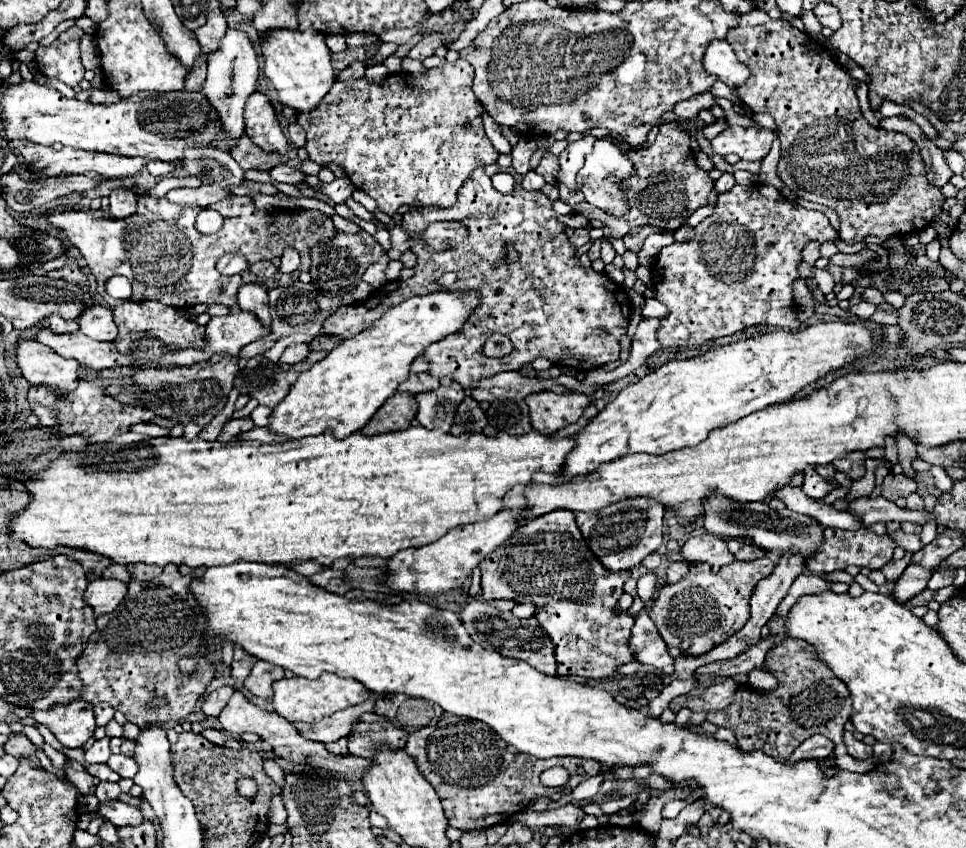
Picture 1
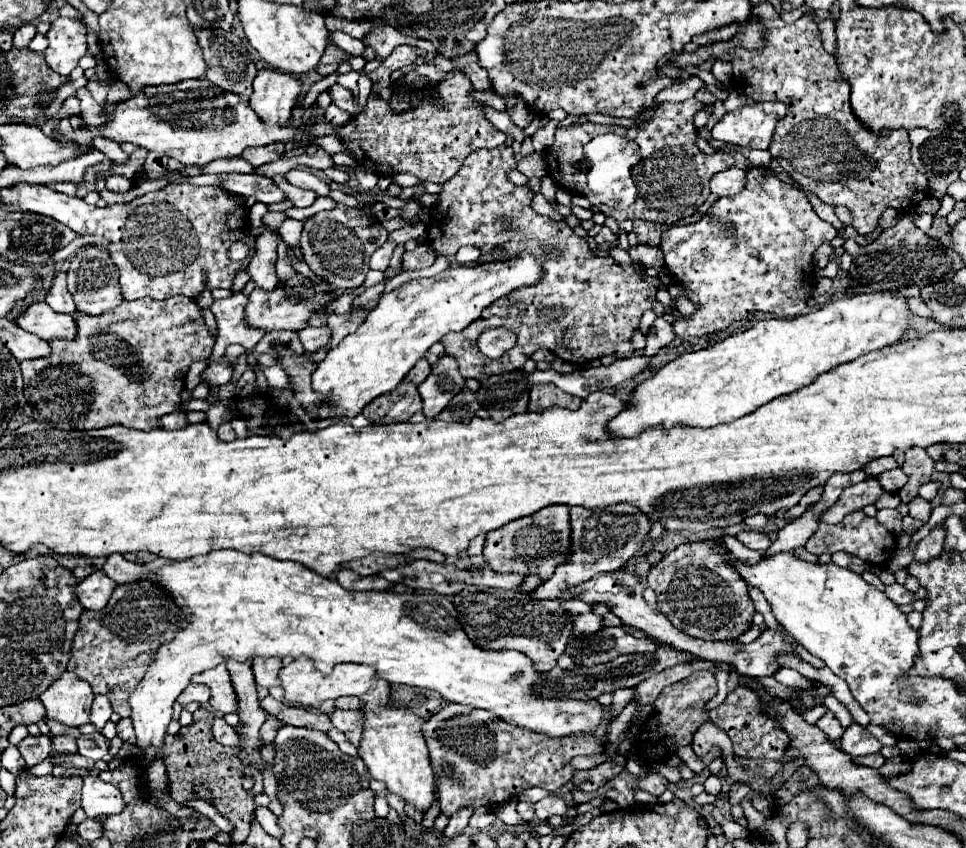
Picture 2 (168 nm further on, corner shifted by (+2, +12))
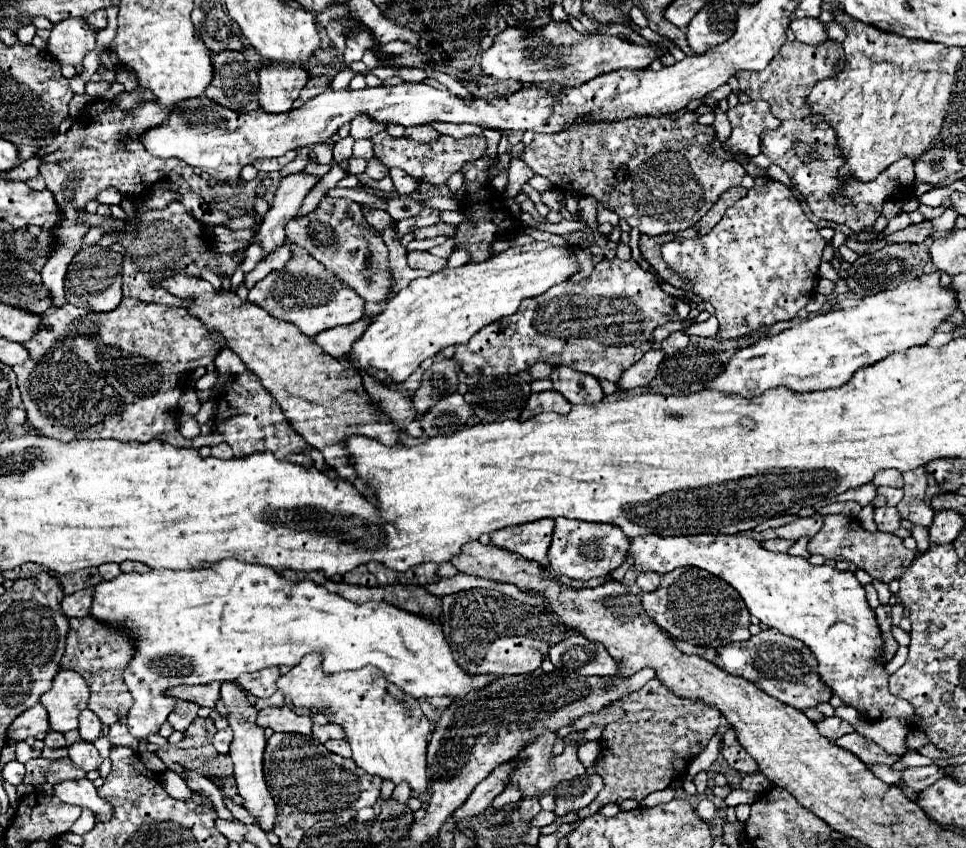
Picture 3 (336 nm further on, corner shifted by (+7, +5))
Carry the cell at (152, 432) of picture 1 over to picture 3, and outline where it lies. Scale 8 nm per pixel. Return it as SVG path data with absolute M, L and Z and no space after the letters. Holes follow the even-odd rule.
M183 415L181 421L179 421L179 431L183 433L183 437L187 439L193 439L199 435L199 423L195 421L195 417L189 417L189 415Z

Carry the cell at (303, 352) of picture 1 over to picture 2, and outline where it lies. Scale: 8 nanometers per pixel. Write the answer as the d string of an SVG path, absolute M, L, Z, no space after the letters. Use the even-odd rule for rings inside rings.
M306 326L304 330L298 332L300 336L300 342L302 346L306 348L306 352L314 352L318 348L322 348L324 344L328 344L328 336L330 336L330 330L326 326L320 326L320 328L312 328L312 326Z

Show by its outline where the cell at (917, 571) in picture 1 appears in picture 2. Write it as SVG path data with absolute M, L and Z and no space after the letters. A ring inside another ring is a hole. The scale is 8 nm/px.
M944 526L934 528L924 540L918 542L918 546L916 546L916 550L914 550L914 562L922 564L922 562L928 562L928 560L934 560L934 558L942 552L944 538L946 538Z

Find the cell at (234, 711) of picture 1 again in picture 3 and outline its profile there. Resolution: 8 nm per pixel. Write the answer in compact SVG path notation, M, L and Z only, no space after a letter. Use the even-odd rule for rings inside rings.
M207 683L207 685L179 685L173 687L171 691L167 691L169 697L175 699L183 699L183 701L193 701L201 707L209 707L215 709L215 703L219 699L219 687L221 683Z

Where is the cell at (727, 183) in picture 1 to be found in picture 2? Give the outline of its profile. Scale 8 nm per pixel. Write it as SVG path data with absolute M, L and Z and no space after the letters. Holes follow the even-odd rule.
M728 168L710 180L710 190L716 196L730 196L738 194L744 188L744 170L740 168Z

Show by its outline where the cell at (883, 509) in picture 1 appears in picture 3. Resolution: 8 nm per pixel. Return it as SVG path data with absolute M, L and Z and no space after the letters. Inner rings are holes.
M811 515L811 517L803 517L803 519L795 519L787 525L781 525L775 529L777 537L781 539L791 539L791 541L797 541L801 537L813 537L819 533L823 525L823 517L821 515Z

